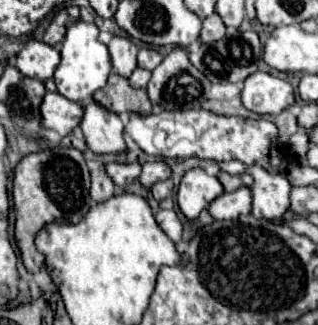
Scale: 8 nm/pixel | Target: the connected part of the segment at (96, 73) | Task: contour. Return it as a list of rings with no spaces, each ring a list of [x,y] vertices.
[[[84,19],[72,21],[66,27],[66,37],[60,43],[60,57],[62,59],[54,71],[54,81],[56,81],[58,93],[70,101],[82,103],[82,101],[90,99],[94,91],[98,91],[106,85],[106,79],[112,71],[108,47],[98,39],[98,33],[100,33],[100,29],[96,27],[96,23],[84,21]]]

